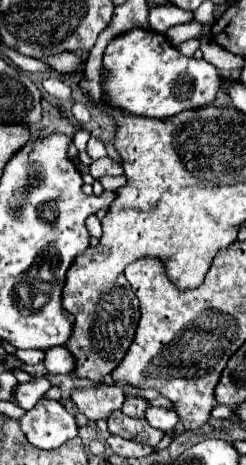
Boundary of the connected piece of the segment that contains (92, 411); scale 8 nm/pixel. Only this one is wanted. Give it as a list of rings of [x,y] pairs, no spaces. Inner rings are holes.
[[[95,385],[89,389],[73,389],[71,399],[75,401],[77,409],[89,419],[107,419],[109,413],[121,409],[123,405],[123,389],[119,385]]]

